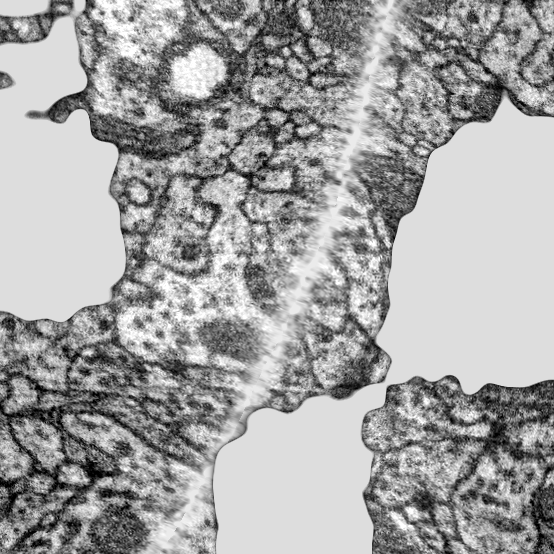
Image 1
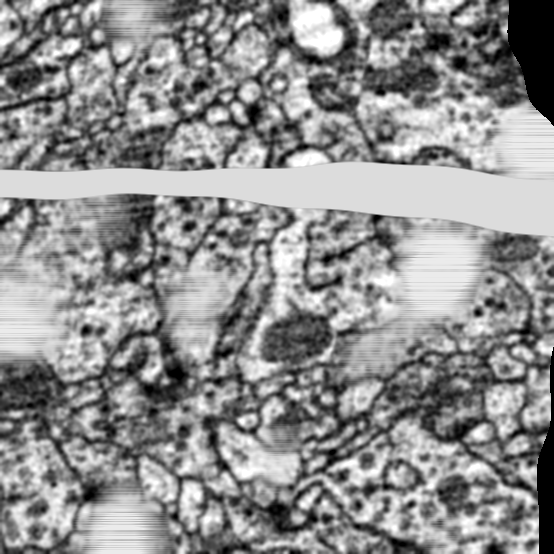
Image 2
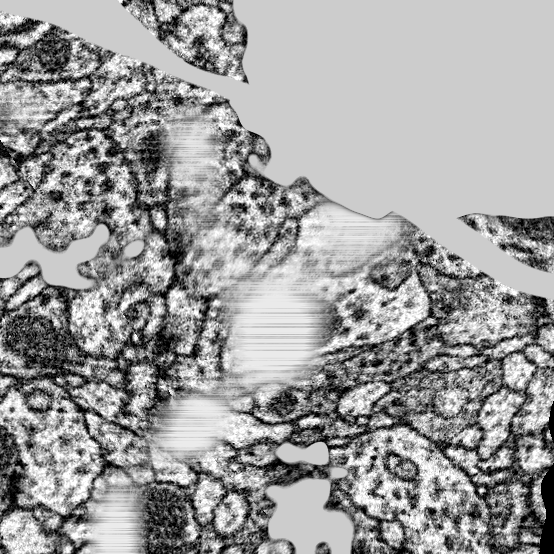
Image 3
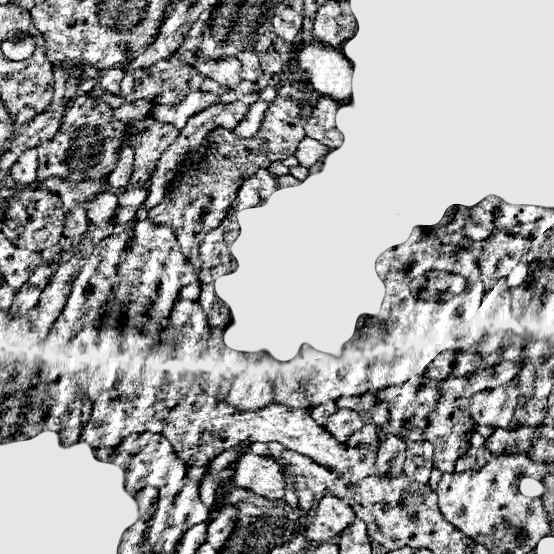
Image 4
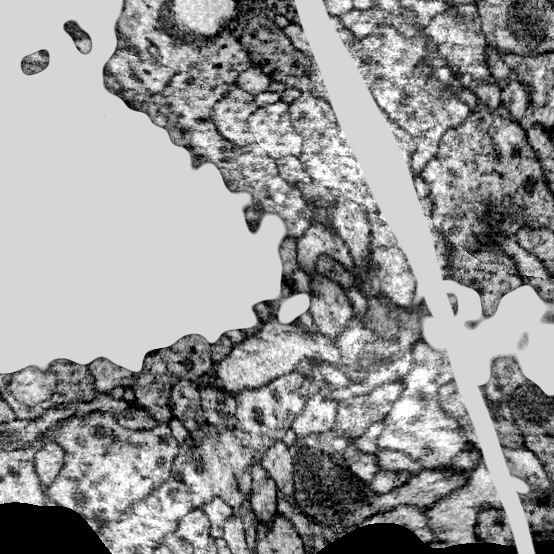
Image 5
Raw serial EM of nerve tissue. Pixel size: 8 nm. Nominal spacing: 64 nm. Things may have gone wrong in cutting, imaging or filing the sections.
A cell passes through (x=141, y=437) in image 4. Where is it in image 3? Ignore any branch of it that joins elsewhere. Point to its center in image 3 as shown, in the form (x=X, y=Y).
(x=67, y=380)

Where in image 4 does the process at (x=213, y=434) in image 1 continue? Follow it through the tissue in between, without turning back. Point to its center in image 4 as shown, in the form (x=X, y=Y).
(x=496, y=408)

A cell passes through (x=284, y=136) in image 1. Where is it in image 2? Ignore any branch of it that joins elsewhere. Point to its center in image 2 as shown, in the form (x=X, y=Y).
(x=243, y=116)

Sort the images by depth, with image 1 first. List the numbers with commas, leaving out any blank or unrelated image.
1, 2, 3, 5, 4

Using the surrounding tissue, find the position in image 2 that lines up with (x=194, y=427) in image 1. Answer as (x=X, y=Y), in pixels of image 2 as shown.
(x=360, y=388)

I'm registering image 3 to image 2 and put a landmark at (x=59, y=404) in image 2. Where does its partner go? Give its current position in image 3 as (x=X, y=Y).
(x=77, y=373)

